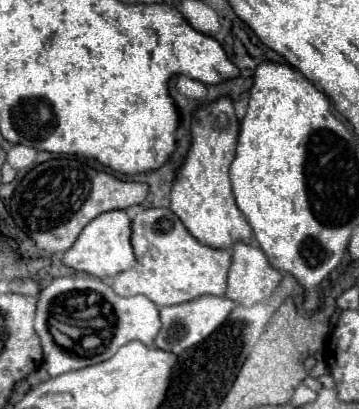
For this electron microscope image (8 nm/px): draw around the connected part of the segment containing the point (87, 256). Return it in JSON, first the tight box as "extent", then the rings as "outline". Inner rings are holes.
{"extent":[62,211,136,279],"outline":[[[126,211],[102,213],[82,229],[76,243],[64,253],[62,263],[74,271],[82,271],[82,273],[88,273],[98,279],[114,277],[126,269],[130,269],[136,263],[136,257],[134,257],[134,251],[130,245],[130,235],[132,235],[130,217]]]}

